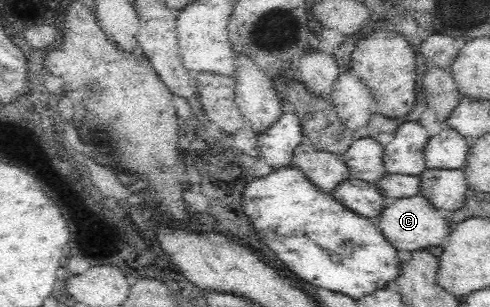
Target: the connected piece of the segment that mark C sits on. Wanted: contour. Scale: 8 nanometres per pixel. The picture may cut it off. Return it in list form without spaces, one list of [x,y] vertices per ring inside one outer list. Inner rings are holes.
[[[421,195],[396,199],[382,211],[375,223],[397,251],[426,251],[432,247],[444,246],[453,231],[452,224],[448,224],[440,211]]]

